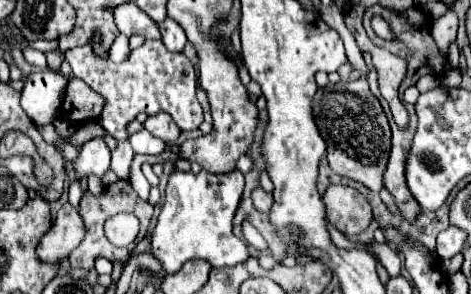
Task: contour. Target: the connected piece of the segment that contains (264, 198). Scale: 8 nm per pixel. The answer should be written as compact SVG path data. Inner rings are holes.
M254 189L252 201L254 201L254 207L256 207L259 212L269 213L273 204L273 197L270 193L264 193L262 189Z

